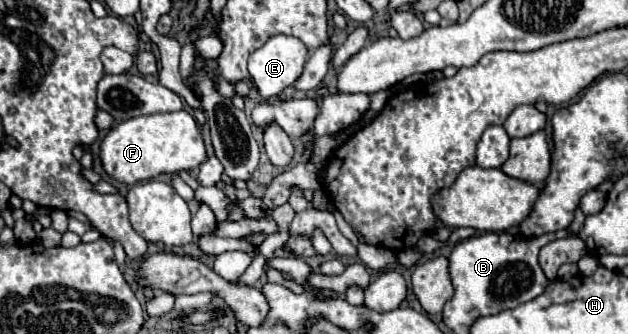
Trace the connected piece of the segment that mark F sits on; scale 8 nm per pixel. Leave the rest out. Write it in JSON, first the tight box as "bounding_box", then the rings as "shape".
{"bounding_box":[100,111,208,183],"shape":[[[188,111],[150,113],[114,125],[100,145],[104,171],[120,183],[138,183],[160,173],[178,173],[200,167],[208,155],[202,131]]]}

